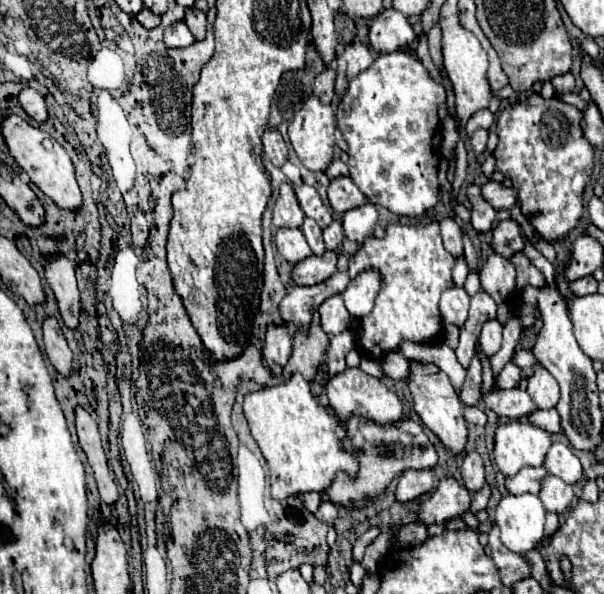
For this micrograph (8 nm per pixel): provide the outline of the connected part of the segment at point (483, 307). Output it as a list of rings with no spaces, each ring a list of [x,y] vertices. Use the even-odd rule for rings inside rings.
[[[483,290],[478,291],[470,298],[470,307],[465,326],[461,328],[459,346],[455,350],[457,360],[463,364],[463,368],[469,368],[475,355],[475,342],[479,338],[481,328],[487,320],[495,318],[495,300]]]

